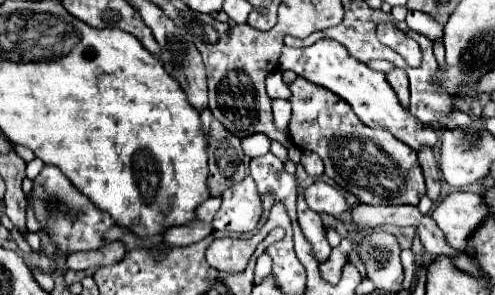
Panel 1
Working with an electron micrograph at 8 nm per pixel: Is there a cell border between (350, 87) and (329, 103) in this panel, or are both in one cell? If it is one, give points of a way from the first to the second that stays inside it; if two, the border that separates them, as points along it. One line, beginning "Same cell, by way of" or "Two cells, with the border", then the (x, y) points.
Two cells, with the border (312, 82), (320, 85), (320, 87), (326, 87), (326, 89), (333, 91), (344, 101), (347, 101), (358, 116)

